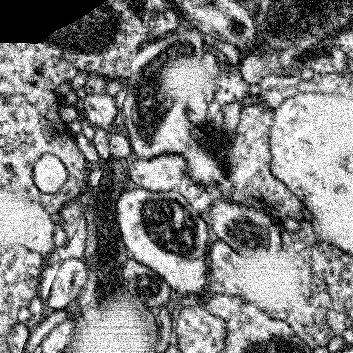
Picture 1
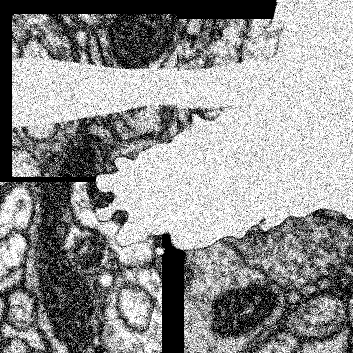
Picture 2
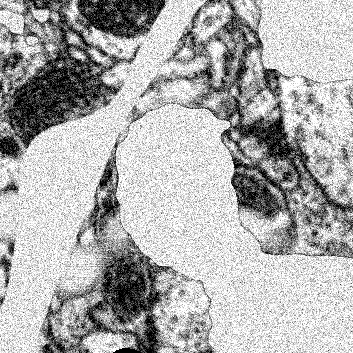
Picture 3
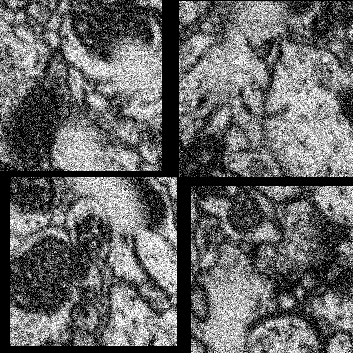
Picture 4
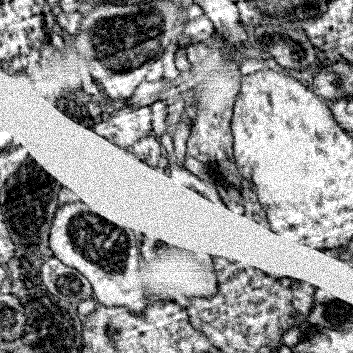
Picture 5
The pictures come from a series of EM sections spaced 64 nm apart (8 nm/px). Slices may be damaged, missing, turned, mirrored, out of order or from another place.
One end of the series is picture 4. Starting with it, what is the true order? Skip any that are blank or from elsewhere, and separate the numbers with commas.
4, 3, 5, 2, 1

